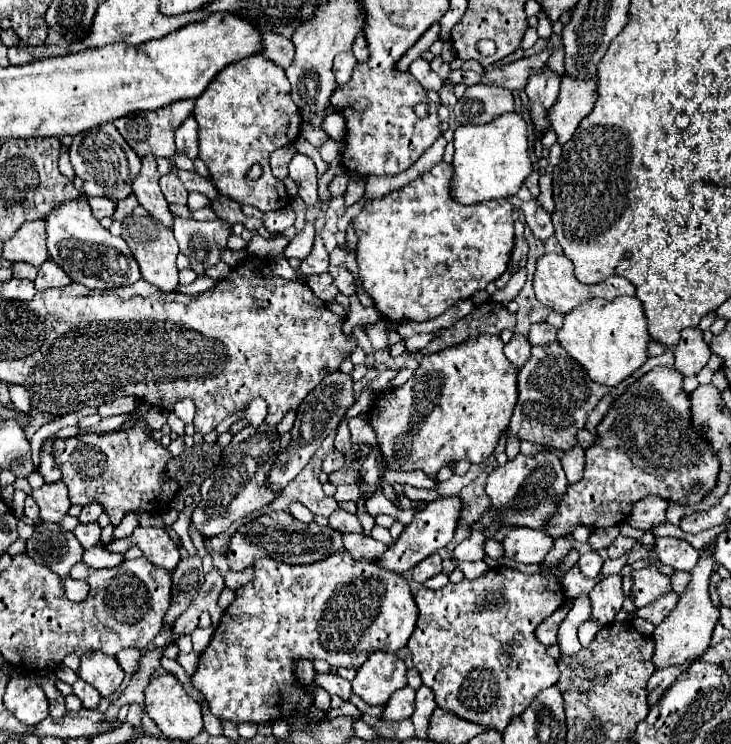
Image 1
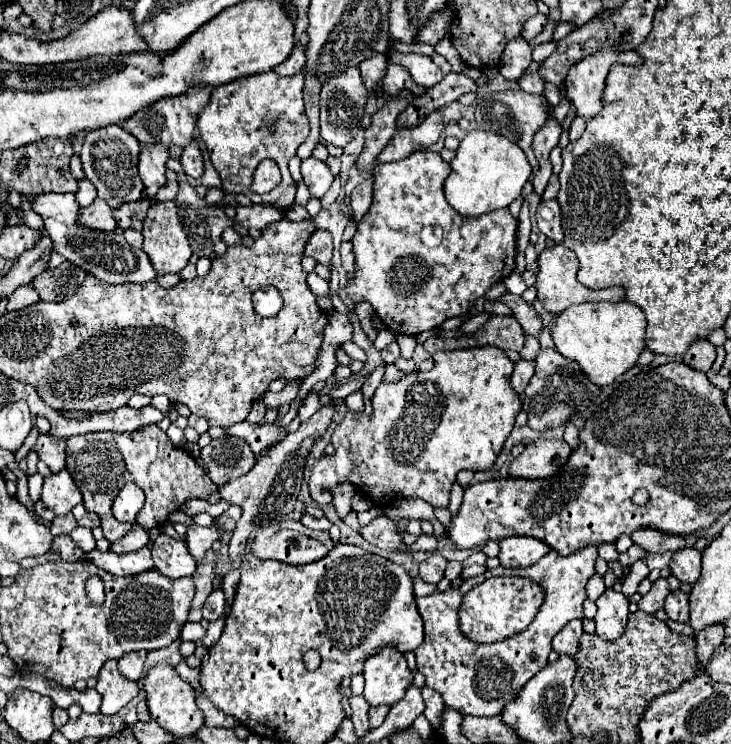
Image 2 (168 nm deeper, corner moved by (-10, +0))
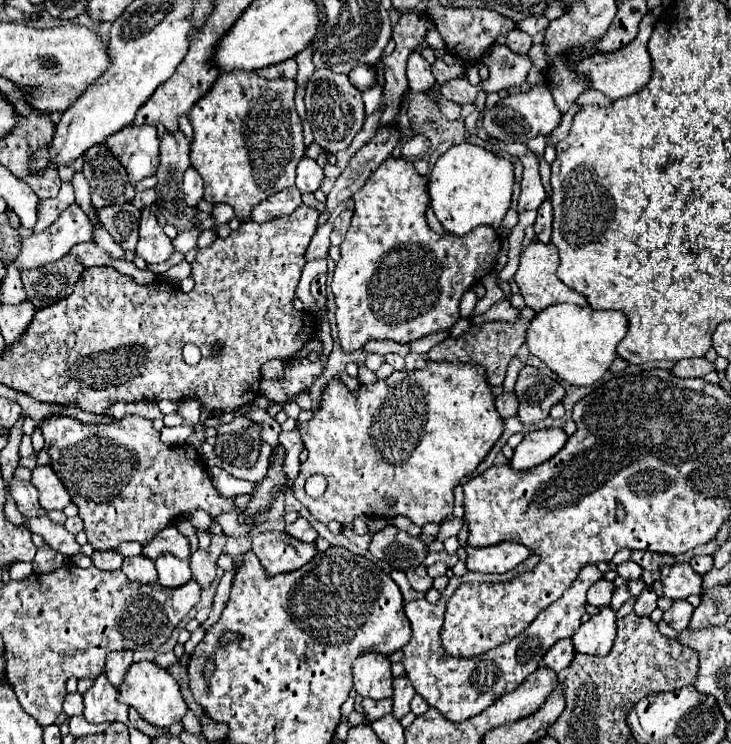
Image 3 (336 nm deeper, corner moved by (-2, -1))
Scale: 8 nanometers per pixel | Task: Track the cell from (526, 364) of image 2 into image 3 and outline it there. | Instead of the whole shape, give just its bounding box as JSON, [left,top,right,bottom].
[496,391,518,419]

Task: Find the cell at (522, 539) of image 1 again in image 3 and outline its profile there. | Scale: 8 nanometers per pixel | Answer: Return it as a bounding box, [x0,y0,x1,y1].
[466,543,528,573]

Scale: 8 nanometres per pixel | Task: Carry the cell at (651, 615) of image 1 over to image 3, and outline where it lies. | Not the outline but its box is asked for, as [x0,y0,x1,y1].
[662,599,694,631]

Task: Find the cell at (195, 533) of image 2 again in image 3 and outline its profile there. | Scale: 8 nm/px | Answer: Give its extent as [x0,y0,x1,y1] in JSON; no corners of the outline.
[142,525,190,559]

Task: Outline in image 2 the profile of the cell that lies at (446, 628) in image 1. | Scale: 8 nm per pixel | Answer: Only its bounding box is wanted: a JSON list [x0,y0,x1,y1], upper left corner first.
[414,546,598,716]

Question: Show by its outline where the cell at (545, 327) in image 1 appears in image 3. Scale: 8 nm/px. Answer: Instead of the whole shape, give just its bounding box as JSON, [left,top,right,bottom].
[472,299,520,325]

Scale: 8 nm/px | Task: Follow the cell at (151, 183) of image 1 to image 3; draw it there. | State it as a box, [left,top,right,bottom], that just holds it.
[106,127,160,185]

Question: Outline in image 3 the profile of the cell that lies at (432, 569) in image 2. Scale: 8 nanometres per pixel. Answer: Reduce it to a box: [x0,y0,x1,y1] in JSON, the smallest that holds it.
[406,565,432,591]

